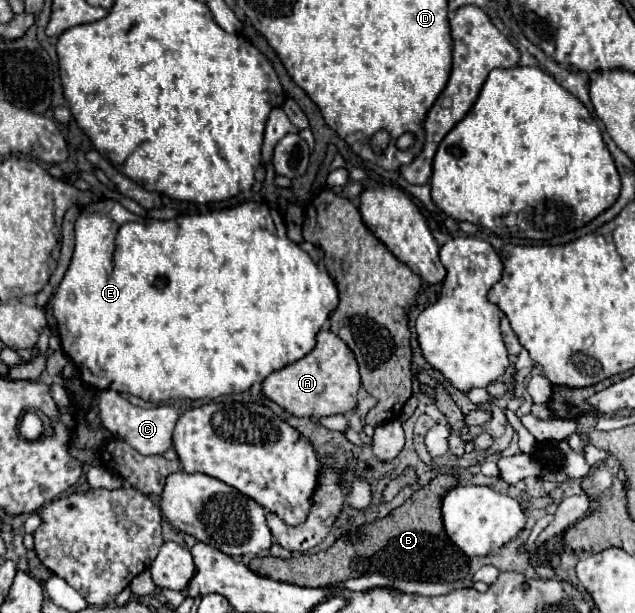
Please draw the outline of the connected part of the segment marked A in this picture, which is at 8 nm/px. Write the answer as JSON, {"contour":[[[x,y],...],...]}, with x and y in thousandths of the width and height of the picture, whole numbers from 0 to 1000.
{"contour":[[[504,538],[498,548],[498,568],[479,584],[428,607],[413,623],[413,643],[435,656],[441,666],[463,679],[507,682],[523,675],[545,675],[561,662],[561,643],[567,633],[564,594],[551,568],[520,538]]]}

